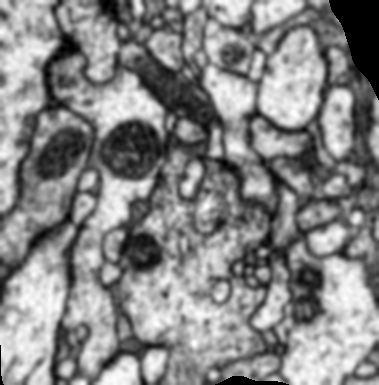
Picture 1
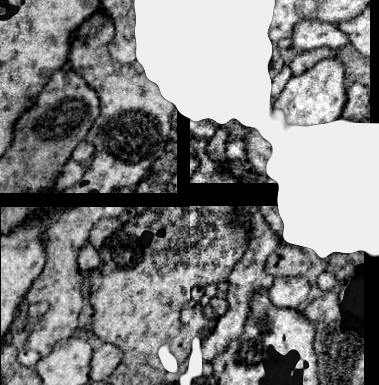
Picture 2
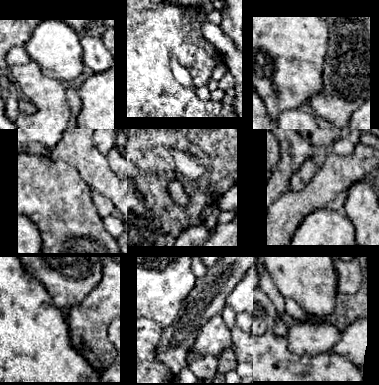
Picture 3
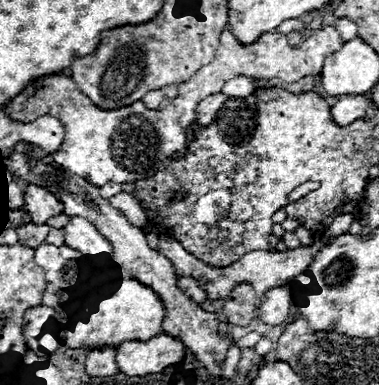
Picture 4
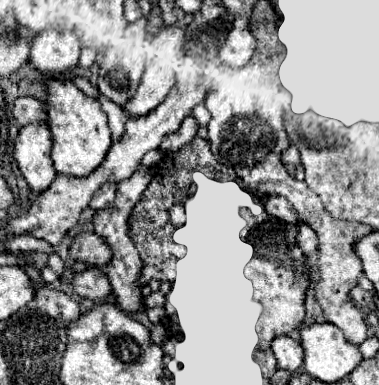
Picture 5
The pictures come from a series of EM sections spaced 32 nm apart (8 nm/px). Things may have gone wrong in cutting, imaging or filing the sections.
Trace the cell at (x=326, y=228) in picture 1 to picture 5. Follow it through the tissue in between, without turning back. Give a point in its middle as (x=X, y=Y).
(x=91, y=284)

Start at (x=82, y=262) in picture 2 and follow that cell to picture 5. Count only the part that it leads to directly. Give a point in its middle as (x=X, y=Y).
(x=307, y=238)

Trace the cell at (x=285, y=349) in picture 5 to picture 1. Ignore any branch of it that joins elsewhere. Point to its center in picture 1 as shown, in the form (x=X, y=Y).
(x=152, y=365)

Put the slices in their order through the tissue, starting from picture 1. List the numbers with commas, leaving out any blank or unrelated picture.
1, 2, 3, 4, 5

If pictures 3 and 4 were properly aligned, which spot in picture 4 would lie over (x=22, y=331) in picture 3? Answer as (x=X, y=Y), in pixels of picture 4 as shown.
(x=47, y=32)

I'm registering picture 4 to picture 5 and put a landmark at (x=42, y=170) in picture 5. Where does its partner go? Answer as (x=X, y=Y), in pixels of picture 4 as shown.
(x=159, y=347)

